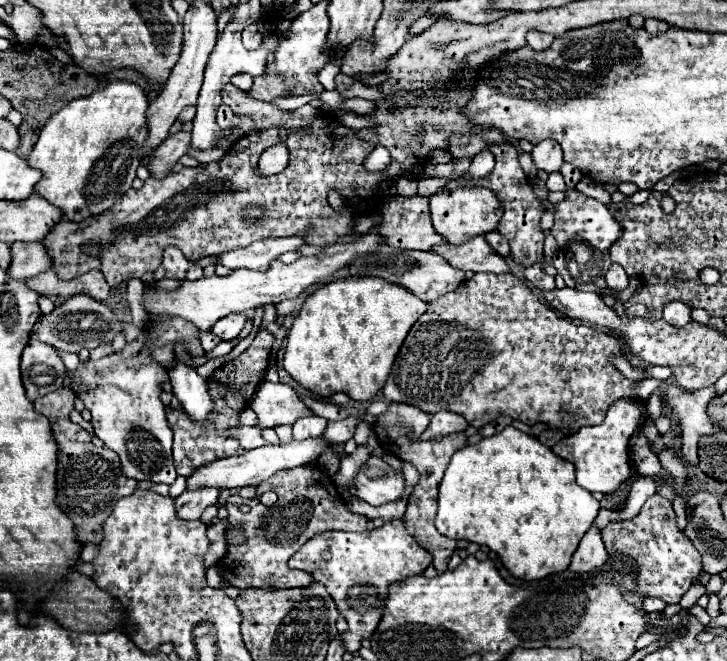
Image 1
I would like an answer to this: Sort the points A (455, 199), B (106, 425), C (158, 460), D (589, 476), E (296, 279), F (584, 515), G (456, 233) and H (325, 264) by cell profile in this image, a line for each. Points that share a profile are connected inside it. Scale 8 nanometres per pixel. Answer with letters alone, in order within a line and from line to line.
A G
B C
D
E H
F

